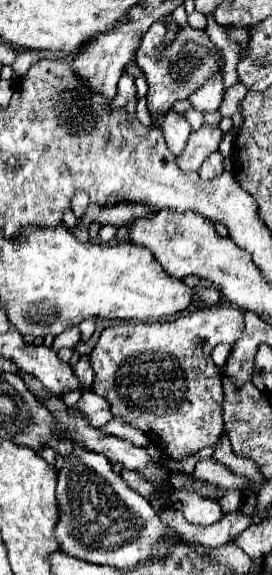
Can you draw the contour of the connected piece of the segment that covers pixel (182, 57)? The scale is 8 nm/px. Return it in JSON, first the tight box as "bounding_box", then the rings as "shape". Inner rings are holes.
{"bounding_box":[138,22,218,116],"shape":[[[154,22],[148,28],[148,32],[142,36],[138,48],[138,66],[142,68],[148,82],[148,96],[146,96],[148,110],[150,114],[160,114],[160,116],[168,114],[178,100],[184,100],[194,90],[198,90],[216,70],[216,58],[218,58],[216,46],[212,44],[212,40],[204,30],[182,28],[170,46],[164,46],[164,34],[166,26],[162,22]],[[156,48],[162,48],[160,58],[156,56]]]}

